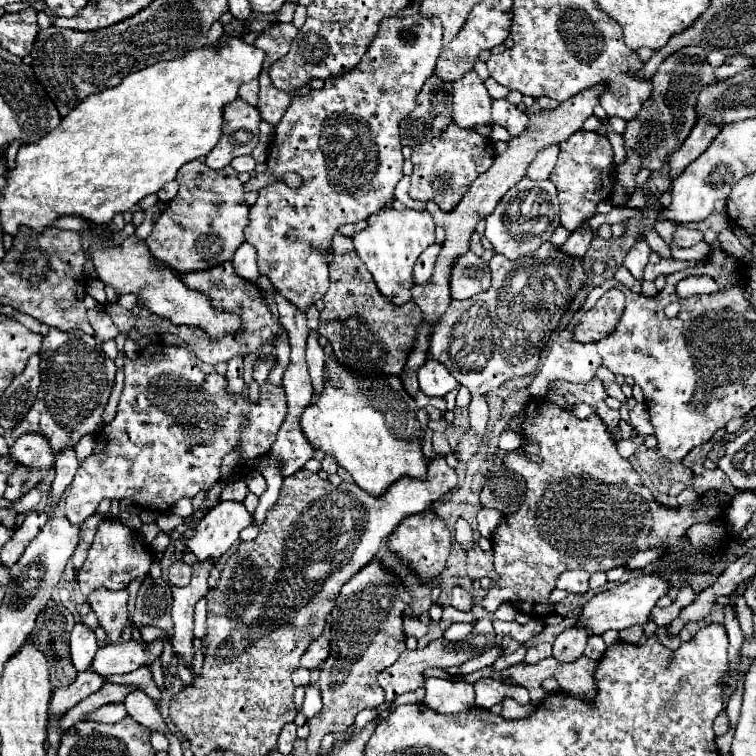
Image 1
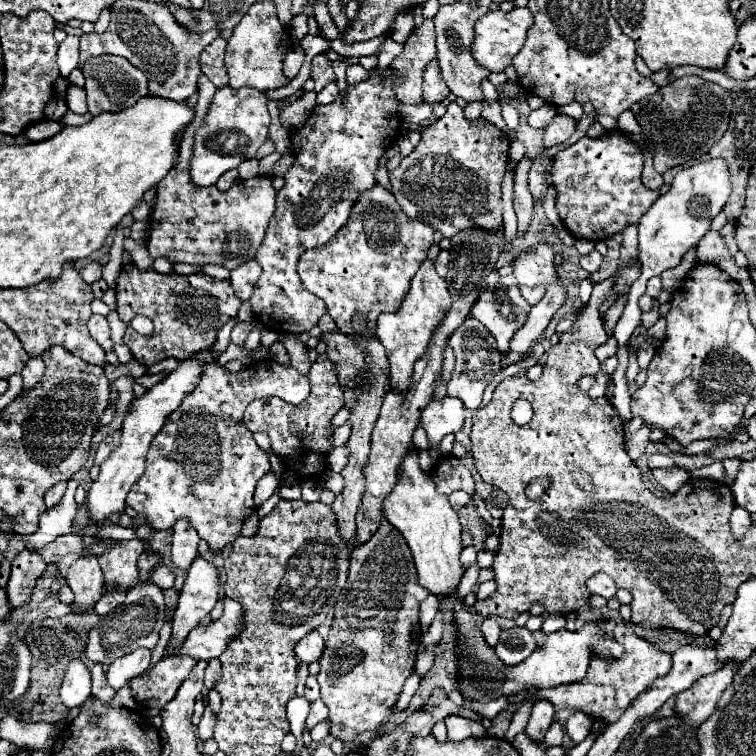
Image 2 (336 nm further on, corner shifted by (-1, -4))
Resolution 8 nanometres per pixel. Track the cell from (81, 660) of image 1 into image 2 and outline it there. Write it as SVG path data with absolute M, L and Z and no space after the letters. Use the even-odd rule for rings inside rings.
M71 660L59 696L67 708L81 706L91 696L91 674L83 660Z

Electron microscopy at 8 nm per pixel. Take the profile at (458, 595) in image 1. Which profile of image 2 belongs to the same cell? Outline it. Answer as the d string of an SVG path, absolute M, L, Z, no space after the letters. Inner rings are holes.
M485 618L483 624L481 624L481 632L483 632L483 636L485 636L485 640L487 640L487 644L491 648L495 648L499 644L499 640L501 640L501 628L499 628L497 620Z

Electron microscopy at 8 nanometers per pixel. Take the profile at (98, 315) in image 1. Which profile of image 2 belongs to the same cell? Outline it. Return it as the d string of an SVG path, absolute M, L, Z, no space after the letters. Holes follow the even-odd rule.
M93 314L91 320L87 322L87 328L89 328L93 340L95 340L105 352L113 350L113 342L111 342L111 338L109 338L109 322L107 322L105 316Z

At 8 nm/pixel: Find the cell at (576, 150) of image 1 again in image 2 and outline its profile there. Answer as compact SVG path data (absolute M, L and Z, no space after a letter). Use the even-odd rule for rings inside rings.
M619 128L607 130L599 138L583 136L573 146L557 152L549 180L557 192L555 206L563 226L575 238L597 242L637 224L645 210L659 198L657 190L641 184L641 172L643 152Z

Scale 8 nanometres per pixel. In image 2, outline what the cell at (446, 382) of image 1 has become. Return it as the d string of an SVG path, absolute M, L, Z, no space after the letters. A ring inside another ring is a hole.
M447 396L445 400L431 400L429 406L423 410L421 426L427 432L427 438L431 442L431 458L437 460L441 454L437 450L441 438L445 434L455 434L461 430L465 422L465 408L461 400Z

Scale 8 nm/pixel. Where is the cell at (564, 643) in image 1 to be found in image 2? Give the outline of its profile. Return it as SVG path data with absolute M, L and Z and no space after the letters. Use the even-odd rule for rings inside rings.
M535 702L533 712L531 712L531 718L529 718L529 724L527 724L527 730L525 730L525 734L529 736L531 742L535 742L535 744L541 744L543 742L545 732L551 726L553 712L555 710L553 710L553 706L549 702Z

